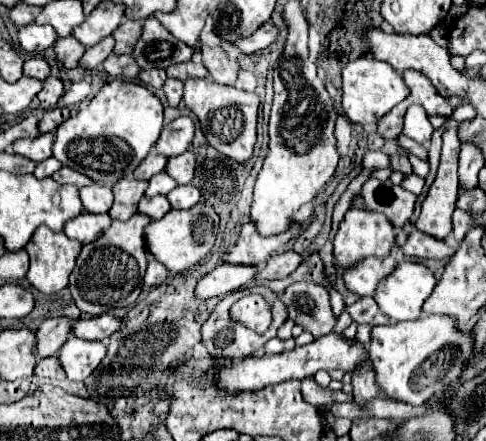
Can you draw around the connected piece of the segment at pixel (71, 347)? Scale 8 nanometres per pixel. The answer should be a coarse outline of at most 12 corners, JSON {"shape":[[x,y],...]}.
{"shape":[[77,336],[59,350],[67,380],[81,382],[107,354],[103,342]]}

